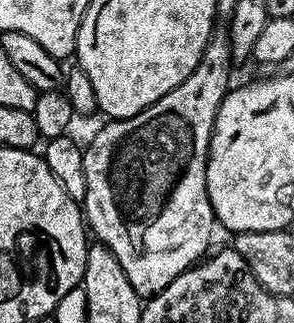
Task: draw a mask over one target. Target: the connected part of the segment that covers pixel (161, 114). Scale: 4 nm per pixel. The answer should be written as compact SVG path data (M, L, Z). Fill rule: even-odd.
M216 31L201 54L201 62L197 62L193 74L189 74L181 86L169 90L169 94L133 118L108 119L107 125L92 138L91 145L86 145L83 154L85 198L81 202L86 227L90 235L121 262L129 286L133 286L141 298L150 298L165 290L177 274L198 264L212 247L211 235L217 229L217 221L207 193L207 155L217 110L232 83L231 68L233 61L227 33Z

